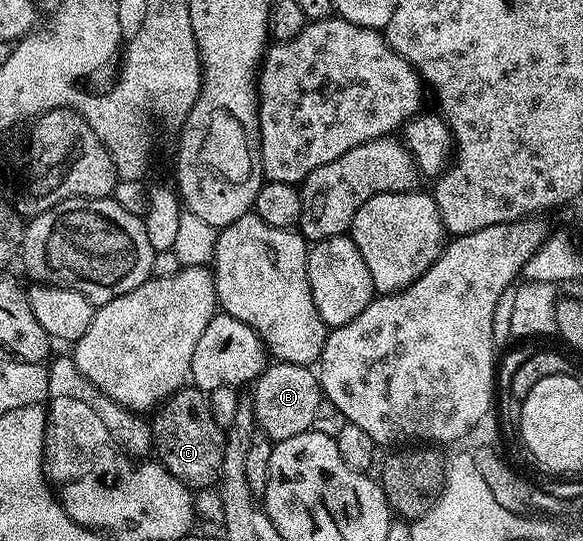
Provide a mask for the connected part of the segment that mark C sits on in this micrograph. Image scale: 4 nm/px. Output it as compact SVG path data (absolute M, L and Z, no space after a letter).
M194 385L180 388L159 406L153 414L151 425L155 456L172 476L191 491L207 490L217 484L225 432L214 421L205 392Z

